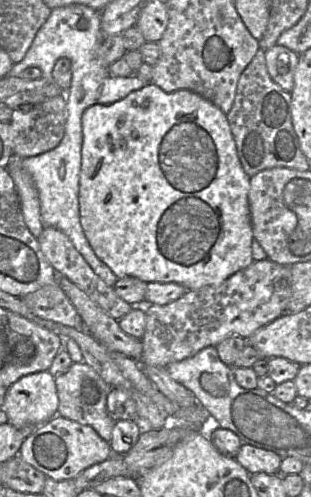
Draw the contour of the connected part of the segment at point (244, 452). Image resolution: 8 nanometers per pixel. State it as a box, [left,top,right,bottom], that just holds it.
[235,444,282,474]

